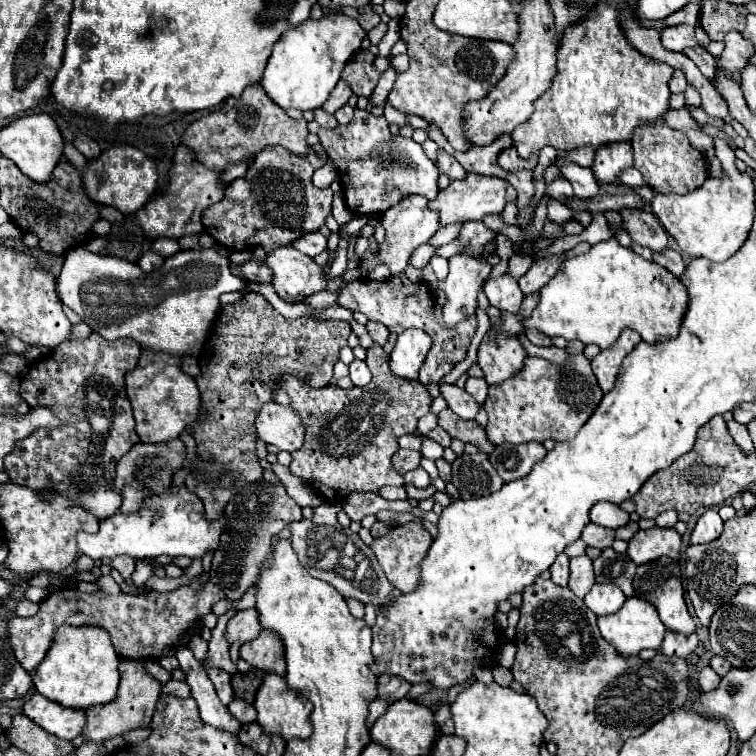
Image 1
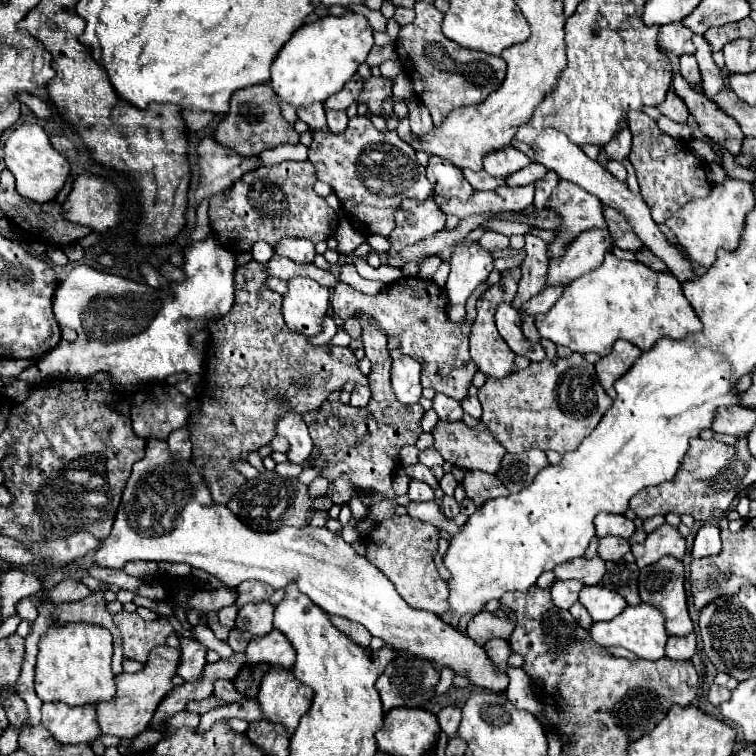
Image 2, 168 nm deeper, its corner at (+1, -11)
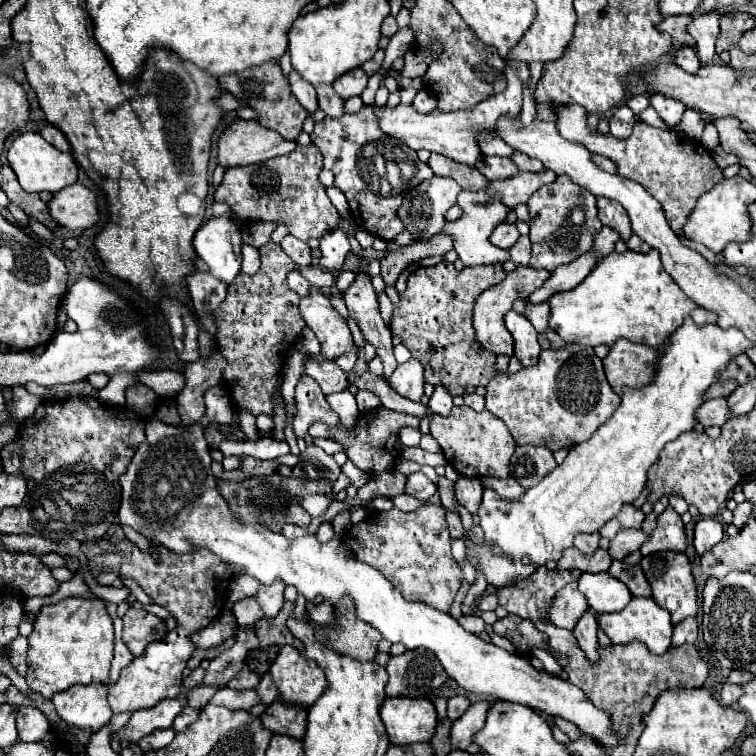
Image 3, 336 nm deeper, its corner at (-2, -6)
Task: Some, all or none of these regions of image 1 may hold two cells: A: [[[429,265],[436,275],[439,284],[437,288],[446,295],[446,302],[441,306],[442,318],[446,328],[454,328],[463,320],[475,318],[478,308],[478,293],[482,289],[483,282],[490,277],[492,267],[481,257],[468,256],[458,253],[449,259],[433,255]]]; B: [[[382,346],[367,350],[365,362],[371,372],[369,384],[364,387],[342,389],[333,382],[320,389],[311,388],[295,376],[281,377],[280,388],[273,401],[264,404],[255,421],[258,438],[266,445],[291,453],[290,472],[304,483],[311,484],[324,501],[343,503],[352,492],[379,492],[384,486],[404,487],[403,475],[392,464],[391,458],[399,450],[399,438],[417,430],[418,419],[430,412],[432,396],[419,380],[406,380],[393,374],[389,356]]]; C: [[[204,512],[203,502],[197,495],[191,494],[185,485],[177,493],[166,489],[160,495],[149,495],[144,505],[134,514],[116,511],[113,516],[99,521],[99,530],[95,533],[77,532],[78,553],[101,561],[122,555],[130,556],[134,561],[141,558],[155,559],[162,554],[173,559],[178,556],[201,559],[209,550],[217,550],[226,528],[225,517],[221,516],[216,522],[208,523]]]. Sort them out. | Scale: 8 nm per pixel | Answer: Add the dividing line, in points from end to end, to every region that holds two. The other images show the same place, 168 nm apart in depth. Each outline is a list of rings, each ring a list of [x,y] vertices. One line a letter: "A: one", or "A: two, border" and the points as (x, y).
A: two, border (449, 259), (448, 273), (439, 281)
B: two, border (272, 401), (291, 407), (297, 413), (303, 425), (303, 441), (291, 453)
C: one

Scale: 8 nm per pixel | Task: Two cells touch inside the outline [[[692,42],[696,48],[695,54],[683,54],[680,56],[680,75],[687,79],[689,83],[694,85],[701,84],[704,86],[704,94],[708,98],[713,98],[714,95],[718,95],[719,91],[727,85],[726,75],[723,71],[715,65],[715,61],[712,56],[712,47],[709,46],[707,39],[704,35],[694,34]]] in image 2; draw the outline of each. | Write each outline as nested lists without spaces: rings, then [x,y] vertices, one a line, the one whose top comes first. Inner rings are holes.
[[[694,34],[692,42],[696,48],[694,57],[701,72],[701,86],[704,86],[704,94],[708,98],[713,98],[714,95],[718,95],[719,91],[722,91],[727,85],[726,75],[715,65],[715,61],[711,57],[712,47],[709,46],[704,35]]]
[[[683,54],[680,56],[680,75],[689,83],[698,85],[702,83],[701,72],[694,54]]]

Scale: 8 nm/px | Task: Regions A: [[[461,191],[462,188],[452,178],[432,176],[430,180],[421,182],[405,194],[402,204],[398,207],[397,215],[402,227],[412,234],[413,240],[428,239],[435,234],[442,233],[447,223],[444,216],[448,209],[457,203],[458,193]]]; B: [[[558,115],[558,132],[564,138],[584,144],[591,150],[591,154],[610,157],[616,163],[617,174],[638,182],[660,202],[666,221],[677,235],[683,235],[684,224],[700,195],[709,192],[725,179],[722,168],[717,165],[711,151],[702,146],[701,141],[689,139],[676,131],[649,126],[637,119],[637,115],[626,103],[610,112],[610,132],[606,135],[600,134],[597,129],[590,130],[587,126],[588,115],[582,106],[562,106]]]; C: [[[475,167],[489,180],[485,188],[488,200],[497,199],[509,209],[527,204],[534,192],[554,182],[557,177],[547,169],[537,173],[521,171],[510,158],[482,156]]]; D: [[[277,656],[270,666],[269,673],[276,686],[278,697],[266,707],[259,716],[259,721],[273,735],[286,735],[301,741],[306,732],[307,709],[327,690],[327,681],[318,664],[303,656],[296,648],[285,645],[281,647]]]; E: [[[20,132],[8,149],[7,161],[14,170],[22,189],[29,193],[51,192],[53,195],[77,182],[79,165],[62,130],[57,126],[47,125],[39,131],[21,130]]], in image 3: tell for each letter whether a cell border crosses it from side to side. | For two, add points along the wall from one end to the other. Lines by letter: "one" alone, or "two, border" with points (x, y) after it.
A: one
B: two, border (637, 119), (628, 137), (618, 139), (609, 134)
C: two, border (521, 171), (505, 179), (489, 181)
D: two, border (277, 699), (282, 699), (289, 705), (299, 705), (306, 709)
E: two, border (39, 131), (52, 145), (61, 151), (71, 153)

